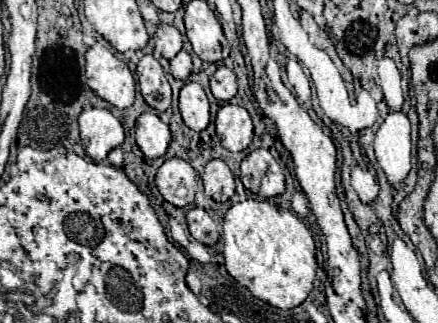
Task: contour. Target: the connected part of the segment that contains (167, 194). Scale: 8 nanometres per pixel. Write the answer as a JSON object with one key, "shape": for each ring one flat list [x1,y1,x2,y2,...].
{"shape":[[181,158,165,160,163,166,157,170,155,184,161,196,179,208,193,204,195,190,197,190,197,172,193,166]]}

